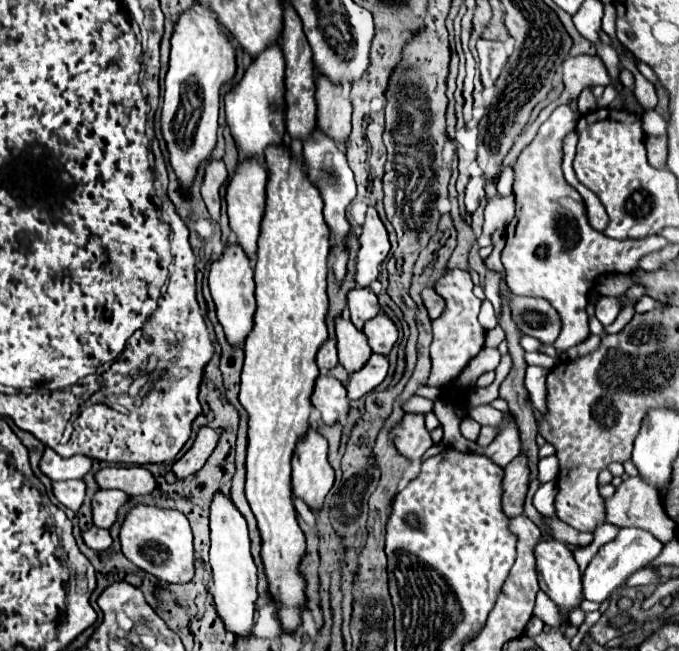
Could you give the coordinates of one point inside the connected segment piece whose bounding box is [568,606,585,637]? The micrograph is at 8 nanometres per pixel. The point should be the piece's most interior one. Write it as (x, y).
(577, 616)

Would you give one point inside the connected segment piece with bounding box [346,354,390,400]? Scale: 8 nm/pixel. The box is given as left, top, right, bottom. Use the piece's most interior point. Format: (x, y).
(365, 380)

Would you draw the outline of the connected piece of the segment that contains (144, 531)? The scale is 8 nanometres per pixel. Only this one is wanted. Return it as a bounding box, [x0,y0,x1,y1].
[120,506,196,584]

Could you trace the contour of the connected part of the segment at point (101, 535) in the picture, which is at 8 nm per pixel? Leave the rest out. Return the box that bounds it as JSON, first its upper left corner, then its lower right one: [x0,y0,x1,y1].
[82,526,112,552]

